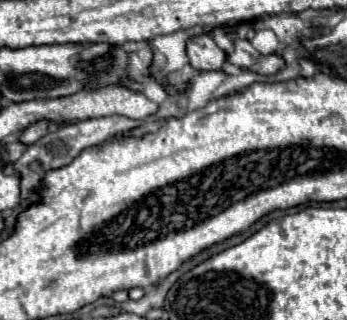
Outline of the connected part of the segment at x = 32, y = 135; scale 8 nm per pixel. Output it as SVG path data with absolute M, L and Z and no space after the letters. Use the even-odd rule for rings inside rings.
M38 121L38 123L32 123L26 131L24 131L24 135L22 135L22 143L26 143L26 145L32 145L32 143L36 143L40 137L44 137L46 133L48 133L48 129L50 129L50 121Z

